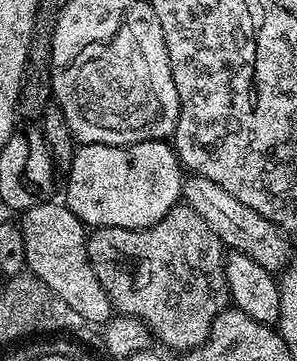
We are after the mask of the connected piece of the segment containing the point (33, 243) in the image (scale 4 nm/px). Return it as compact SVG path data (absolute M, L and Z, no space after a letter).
M42 202L21 215L20 225L29 273L52 288L52 292L56 292L64 304L80 312L83 323L105 323L111 317L112 307L108 292L104 292L100 280L96 280L96 272L86 251L87 227L70 211L69 206L58 202Z

